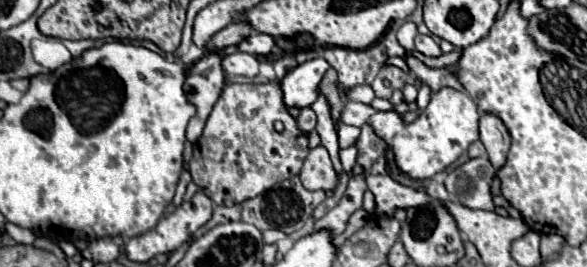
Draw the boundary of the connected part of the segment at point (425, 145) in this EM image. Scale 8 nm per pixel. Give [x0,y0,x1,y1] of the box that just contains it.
[342,87,480,181]

